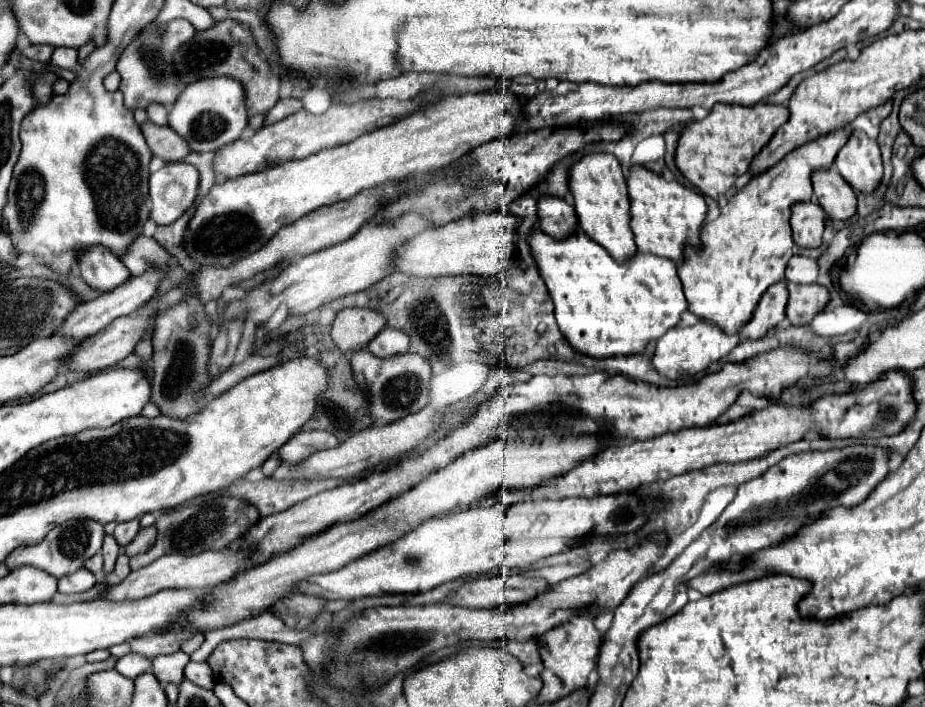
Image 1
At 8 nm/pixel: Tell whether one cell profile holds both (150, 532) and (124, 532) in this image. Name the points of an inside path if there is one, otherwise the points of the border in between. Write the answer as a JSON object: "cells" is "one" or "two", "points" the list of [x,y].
{"cells":"two","points":[[124,551],[125,547],[129,543],[132,543],[133,539],[138,535],[140,528]]}

